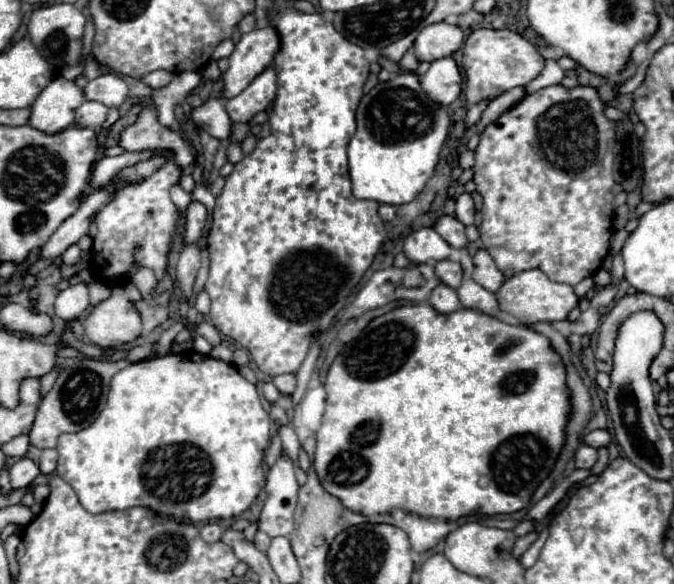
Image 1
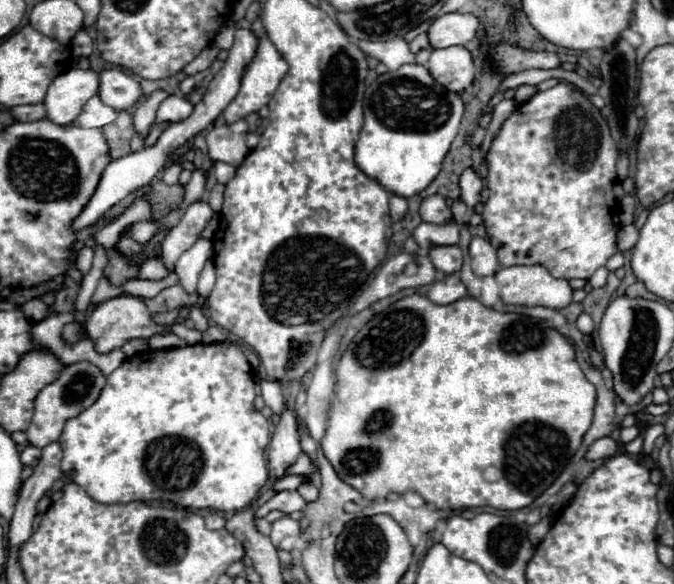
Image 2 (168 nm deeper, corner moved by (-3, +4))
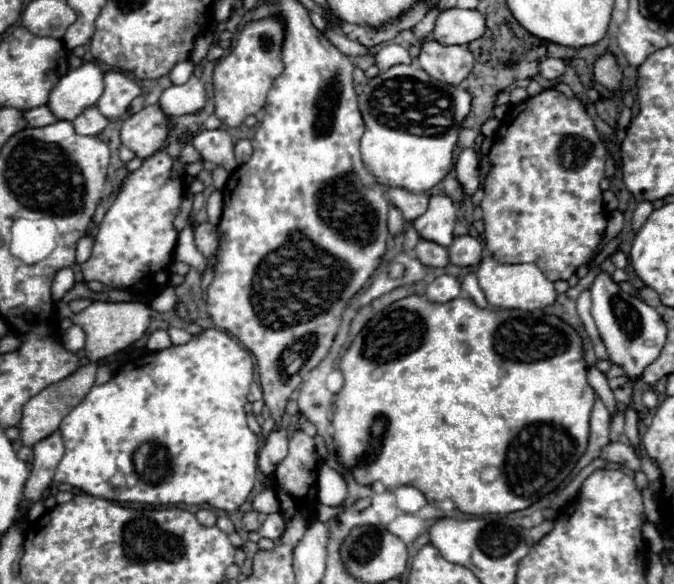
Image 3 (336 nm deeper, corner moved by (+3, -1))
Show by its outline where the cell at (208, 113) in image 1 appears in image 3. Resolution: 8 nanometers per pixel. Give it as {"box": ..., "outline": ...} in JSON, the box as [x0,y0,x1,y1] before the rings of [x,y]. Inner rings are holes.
{"box":[120,104,168,158],"outline":[[[156,104],[146,106],[124,120],[120,138],[138,158],[148,158],[162,148],[168,138],[168,116]]]}

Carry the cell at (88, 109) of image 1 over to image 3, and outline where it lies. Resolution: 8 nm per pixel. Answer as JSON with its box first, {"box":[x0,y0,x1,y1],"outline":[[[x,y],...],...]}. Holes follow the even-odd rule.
{"box":[72,106,108,136],"outline":[[[90,106],[90,108],[84,110],[84,114],[80,114],[80,118],[76,118],[72,124],[74,124],[74,128],[76,128],[78,134],[96,136],[96,134],[100,134],[100,132],[106,128],[108,118],[104,118],[96,106]]]}

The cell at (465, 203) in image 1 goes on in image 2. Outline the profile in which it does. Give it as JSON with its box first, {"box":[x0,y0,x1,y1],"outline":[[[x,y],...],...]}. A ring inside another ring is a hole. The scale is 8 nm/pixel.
{"box":[460,169,482,207],"outline":[[[466,169],[460,175],[460,199],[468,205],[474,207],[480,201],[480,193],[482,193],[482,181],[476,175],[474,169]]]}

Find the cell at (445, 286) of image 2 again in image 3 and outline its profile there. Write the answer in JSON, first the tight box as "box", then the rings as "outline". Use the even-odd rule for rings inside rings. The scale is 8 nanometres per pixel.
{"box":[426,274,460,302],"outline":[[[442,274],[426,288],[426,298],[430,302],[448,302],[460,294],[460,282],[454,276]]]}

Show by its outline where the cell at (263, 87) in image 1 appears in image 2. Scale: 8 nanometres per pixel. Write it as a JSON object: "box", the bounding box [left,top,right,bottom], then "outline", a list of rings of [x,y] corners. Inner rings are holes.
{"box":[222,39,288,123],"outline":[[[260,39],[258,53],[242,77],[242,87],[238,95],[222,111],[226,123],[236,123],[238,119],[244,119],[246,115],[268,105],[286,71],[288,65],[274,49],[274,45],[268,39]]]}

